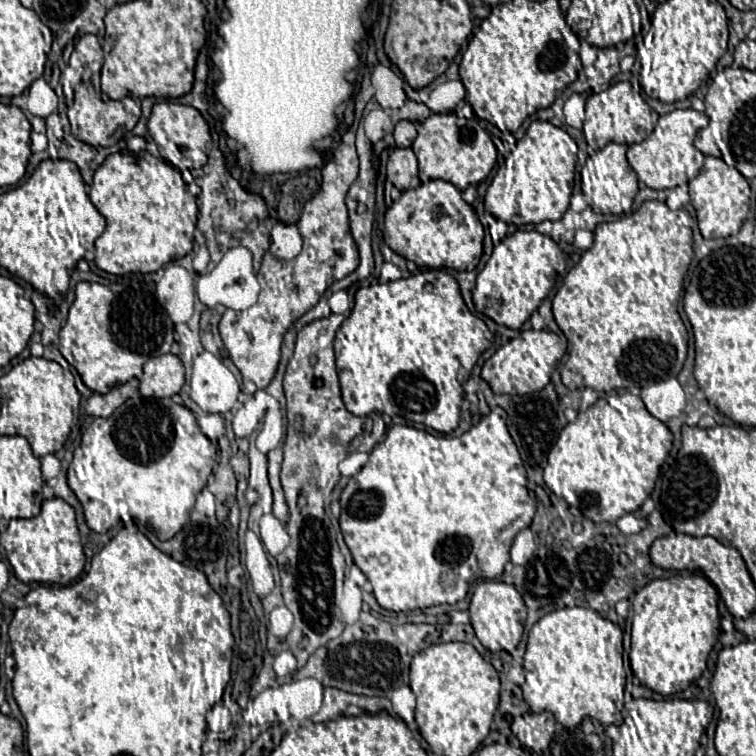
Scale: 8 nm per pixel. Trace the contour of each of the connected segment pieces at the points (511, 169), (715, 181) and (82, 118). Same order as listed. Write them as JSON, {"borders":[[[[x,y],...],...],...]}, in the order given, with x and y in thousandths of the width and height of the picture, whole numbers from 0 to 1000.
{"borders":[[[[702,161],[694,180],[684,188],[679,206],[668,209],[657,222],[642,257],[642,278],[671,296],[713,296],[739,291],[753,275],[763,217],[763,190],[729,161]]],[[[933,206],[933,217],[925,233],[911,241],[911,257],[914,257],[914,270],[922,280],[922,294],[930,315],[959,315],[980,304],[991,280],[993,251],[988,235],[980,233],[975,222],[964,222],[954,209]]],[[[112,45],[99,56],[98,66],[89,87],[81,97],[79,110],[89,136],[89,153],[94,176],[102,185],[120,193],[149,193],[165,177],[171,177],[181,159],[187,155],[187,142],[183,132],[163,130],[147,132],[134,122],[134,90],[136,87],[136,66],[131,53],[123,45]]]]}

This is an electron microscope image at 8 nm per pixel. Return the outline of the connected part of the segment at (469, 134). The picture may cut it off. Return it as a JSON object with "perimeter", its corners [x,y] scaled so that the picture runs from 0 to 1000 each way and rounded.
{"perimeter":[[[599,148],[570,151],[562,161],[552,164],[552,175],[546,201],[552,206],[558,242],[583,237],[597,241],[607,251],[615,251],[618,246],[636,243],[657,214],[657,196],[631,159],[615,159]]]}

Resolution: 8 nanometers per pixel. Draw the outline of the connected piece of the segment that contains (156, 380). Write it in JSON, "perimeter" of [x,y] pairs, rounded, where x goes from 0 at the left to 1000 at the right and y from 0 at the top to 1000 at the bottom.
{"perimeter":[[[216,468],[197,474],[189,481],[189,500],[187,500],[187,521],[192,526],[221,526],[237,521],[245,505],[245,489],[239,476],[231,468]]]}

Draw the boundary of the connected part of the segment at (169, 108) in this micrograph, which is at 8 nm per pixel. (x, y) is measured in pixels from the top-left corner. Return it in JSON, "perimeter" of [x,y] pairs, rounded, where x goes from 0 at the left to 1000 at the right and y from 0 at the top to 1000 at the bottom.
{"perimeter":[[[210,135],[202,140],[194,169],[210,196],[213,209],[226,214],[238,226],[266,222],[274,217],[274,190],[279,188],[279,175],[276,164],[271,161],[271,156],[261,143],[237,135]]]}

